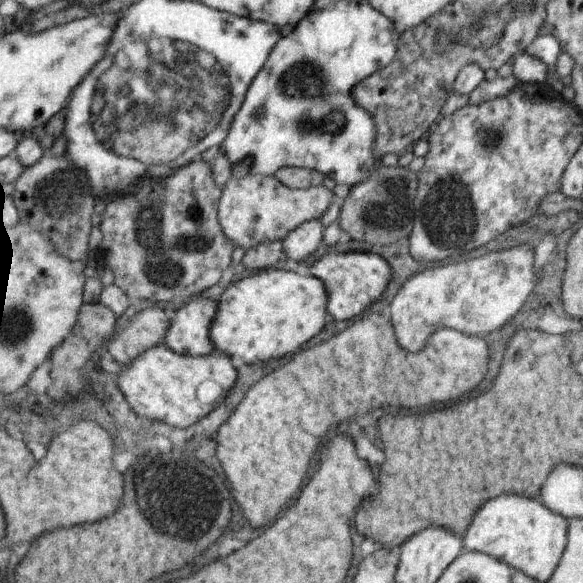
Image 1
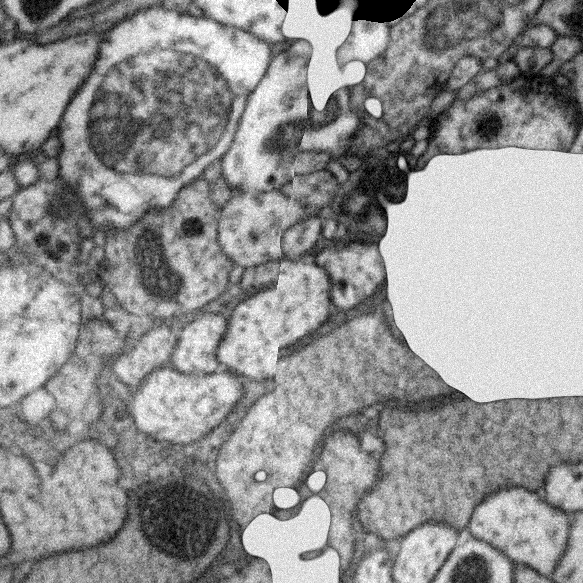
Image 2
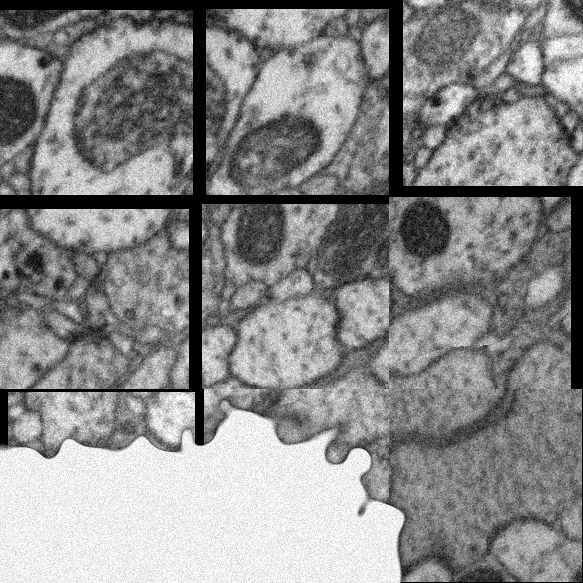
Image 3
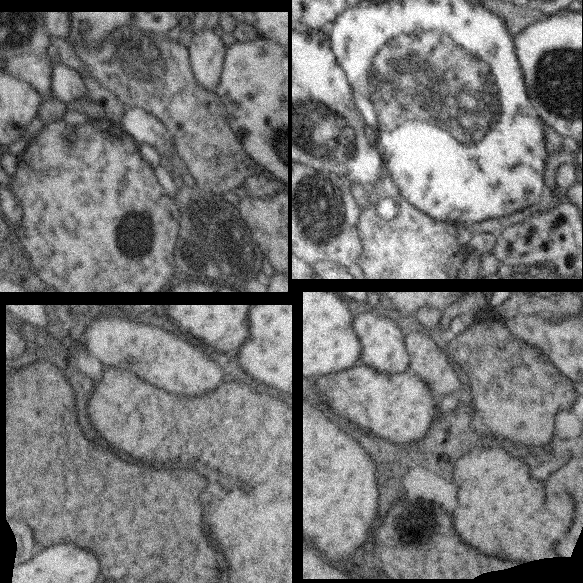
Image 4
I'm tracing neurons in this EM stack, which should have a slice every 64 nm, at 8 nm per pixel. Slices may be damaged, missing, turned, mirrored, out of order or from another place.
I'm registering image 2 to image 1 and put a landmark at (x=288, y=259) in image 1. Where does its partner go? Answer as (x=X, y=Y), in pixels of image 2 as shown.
(x=288, y=245)

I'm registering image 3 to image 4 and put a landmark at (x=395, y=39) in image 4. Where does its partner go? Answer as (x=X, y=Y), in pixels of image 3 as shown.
(x=176, y=65)

